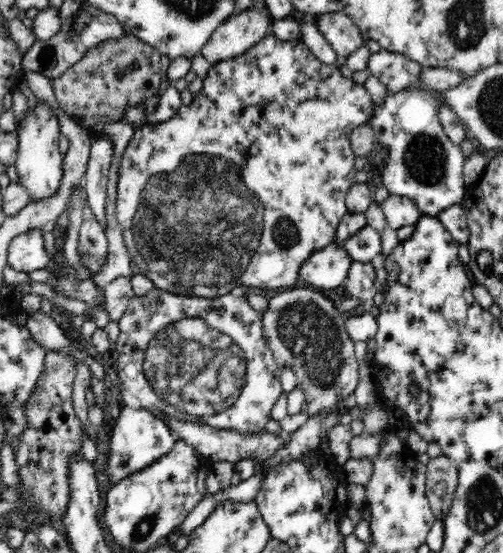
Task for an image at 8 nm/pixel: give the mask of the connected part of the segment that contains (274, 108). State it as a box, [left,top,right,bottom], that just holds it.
[115,34,375,298]

